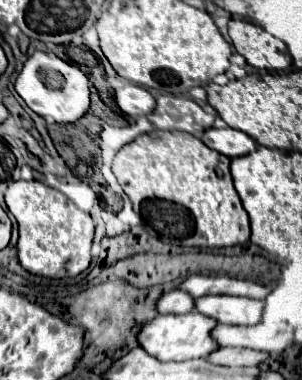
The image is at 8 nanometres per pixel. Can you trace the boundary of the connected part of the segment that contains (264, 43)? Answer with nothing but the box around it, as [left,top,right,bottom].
[229,20,279,70]

